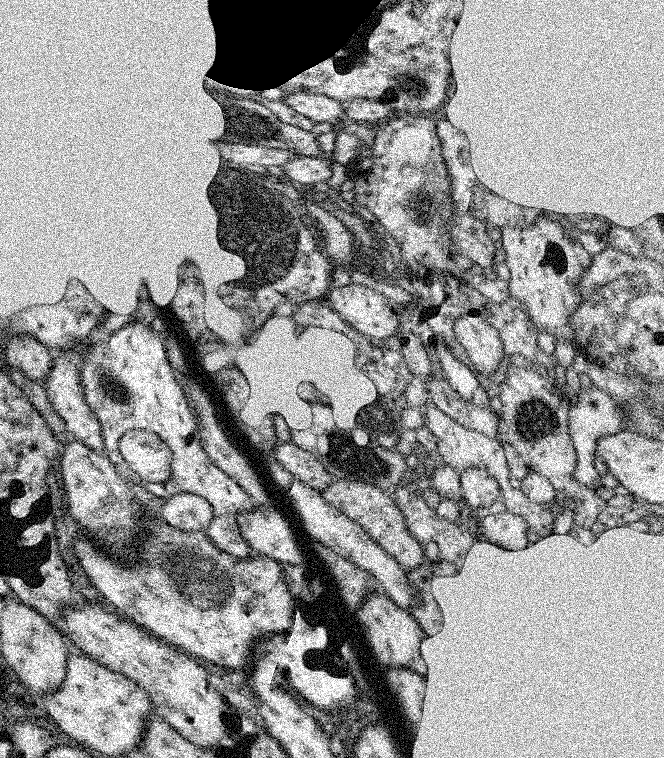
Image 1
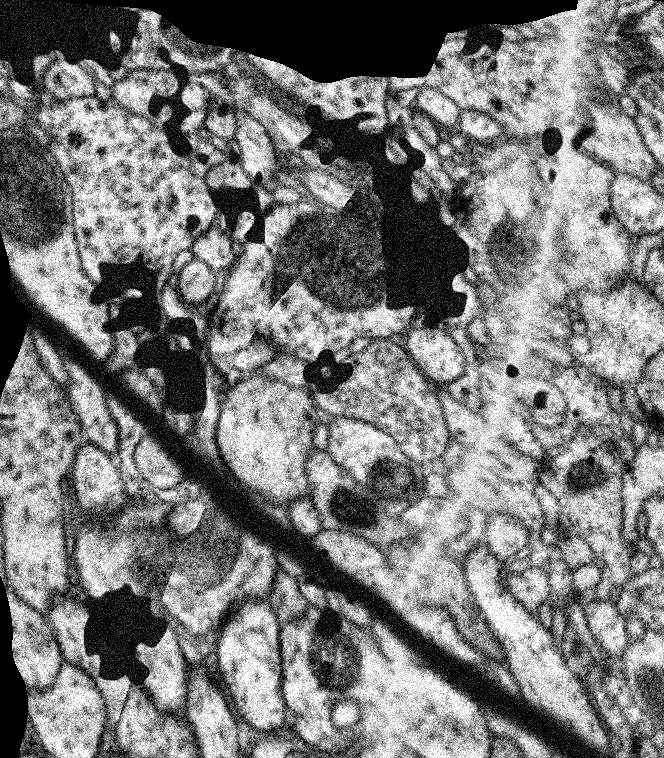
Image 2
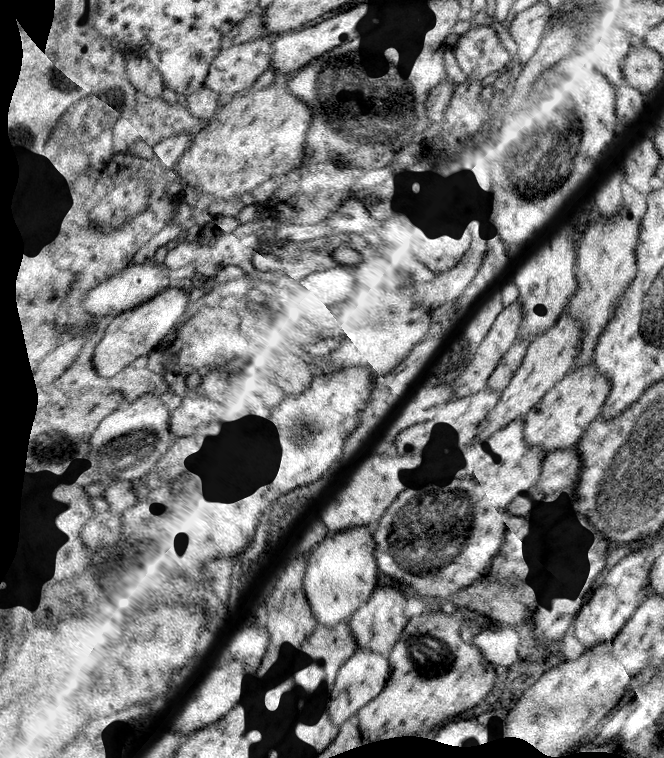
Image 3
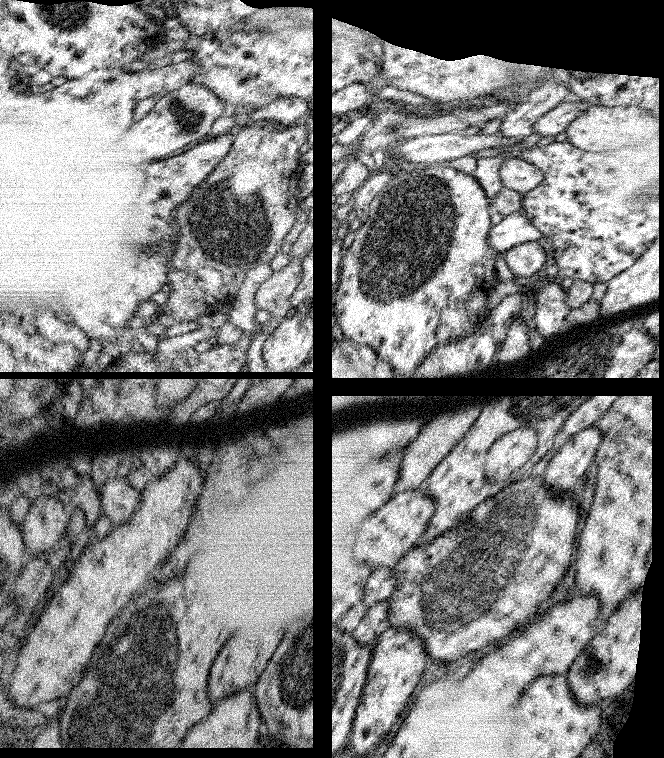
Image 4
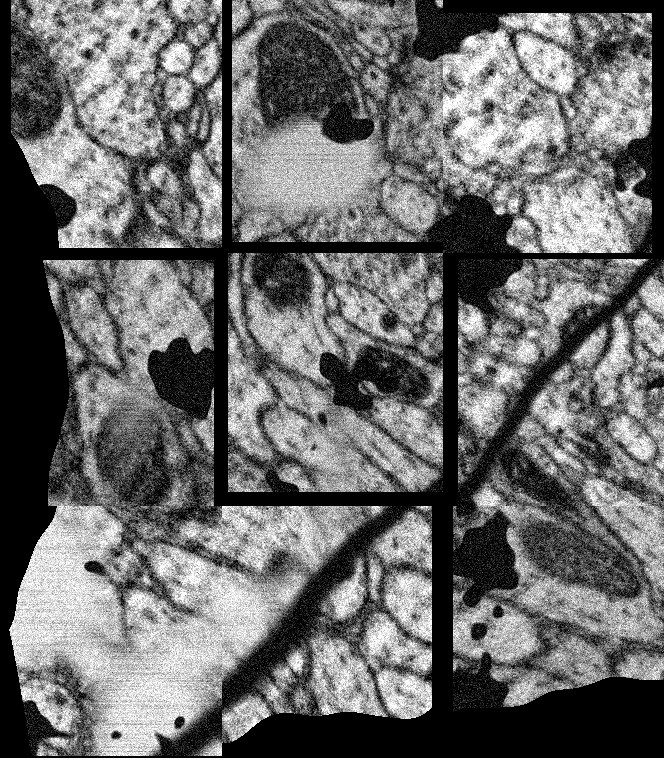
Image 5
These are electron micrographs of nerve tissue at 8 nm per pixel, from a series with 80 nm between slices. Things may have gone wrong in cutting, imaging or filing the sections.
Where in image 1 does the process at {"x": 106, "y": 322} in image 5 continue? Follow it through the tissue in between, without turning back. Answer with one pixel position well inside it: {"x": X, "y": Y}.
{"x": 61, "y": 384}

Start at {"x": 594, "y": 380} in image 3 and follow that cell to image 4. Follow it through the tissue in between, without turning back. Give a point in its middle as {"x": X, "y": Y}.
{"x": 382, "y": 539}

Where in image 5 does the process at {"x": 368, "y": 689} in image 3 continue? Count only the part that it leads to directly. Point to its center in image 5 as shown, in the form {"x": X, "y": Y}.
{"x": 404, "y": 696}

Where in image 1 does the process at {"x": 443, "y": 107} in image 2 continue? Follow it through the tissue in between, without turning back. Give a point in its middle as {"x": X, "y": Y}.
{"x": 321, "y": 110}

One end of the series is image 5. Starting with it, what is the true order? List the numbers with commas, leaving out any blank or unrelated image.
5, 1, 2, 4, 3

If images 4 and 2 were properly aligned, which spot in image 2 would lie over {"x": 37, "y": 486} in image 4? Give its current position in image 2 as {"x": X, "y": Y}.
{"x": 617, "y": 592}

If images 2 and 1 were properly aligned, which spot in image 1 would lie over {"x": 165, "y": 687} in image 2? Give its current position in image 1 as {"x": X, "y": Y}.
{"x": 186, "y": 706}

